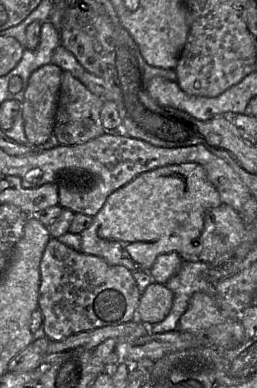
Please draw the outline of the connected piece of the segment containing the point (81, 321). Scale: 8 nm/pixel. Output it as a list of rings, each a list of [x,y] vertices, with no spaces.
[[[52,237],[41,258],[40,275],[38,309],[43,315],[42,328],[50,341],[61,341],[84,331],[119,325],[136,318],[140,292],[132,272],[124,266],[110,265],[98,256],[75,251]]]

